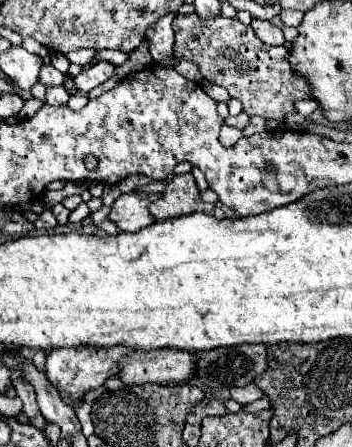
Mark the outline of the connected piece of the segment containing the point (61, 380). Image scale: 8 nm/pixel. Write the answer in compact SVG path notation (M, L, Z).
M114 345L114 349L90 349L90 347L54 349L46 357L46 377L60 391L62 399L66 403L70 403L70 399L82 397L86 391L104 385L104 381L110 375L116 375L118 373L118 361L122 357L126 357L128 351L130 349L126 349L122 345Z

